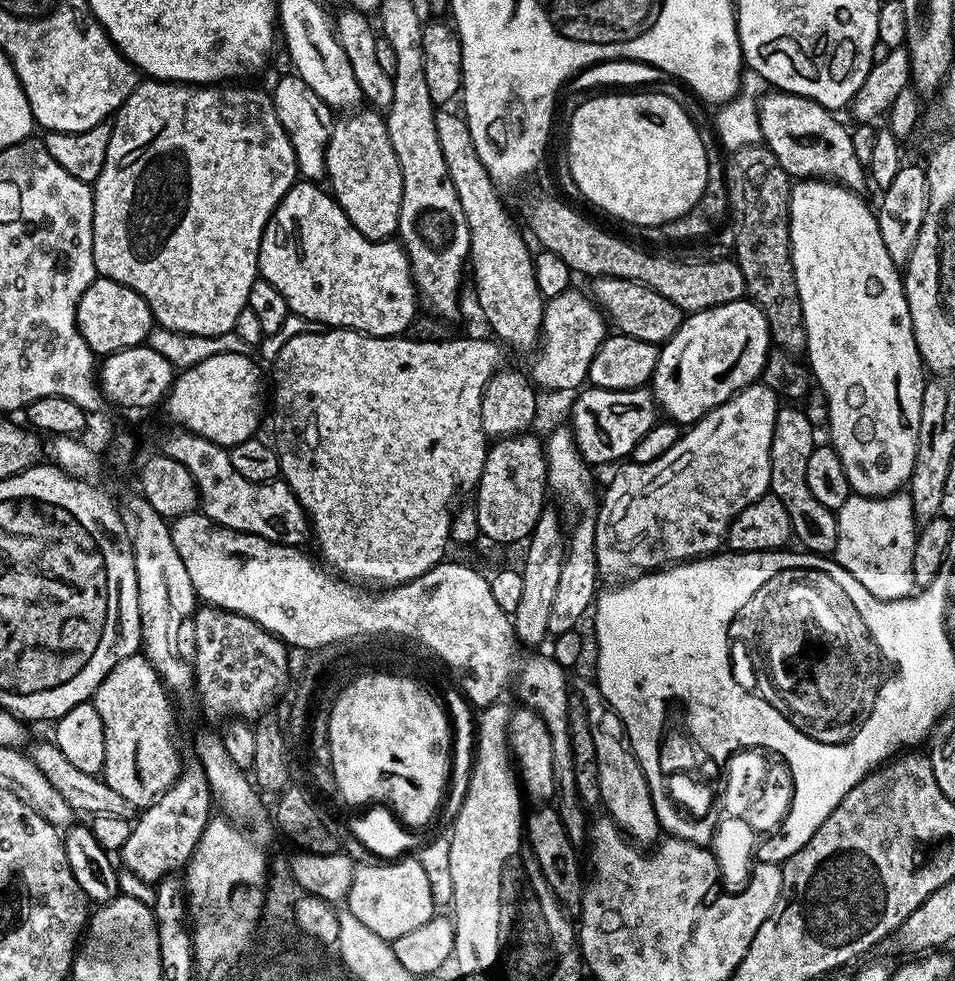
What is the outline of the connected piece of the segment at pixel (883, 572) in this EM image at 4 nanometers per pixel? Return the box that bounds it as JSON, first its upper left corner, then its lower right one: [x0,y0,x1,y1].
[834,492,918,600]

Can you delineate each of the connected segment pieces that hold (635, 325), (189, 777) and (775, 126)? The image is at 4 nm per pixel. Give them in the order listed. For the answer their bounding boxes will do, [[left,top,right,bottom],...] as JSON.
[[590,276,685,346],[118,766,214,884],[760,90,866,194]]

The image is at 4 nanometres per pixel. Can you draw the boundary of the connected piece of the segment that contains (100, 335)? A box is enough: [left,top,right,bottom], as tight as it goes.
[76,278,154,358]

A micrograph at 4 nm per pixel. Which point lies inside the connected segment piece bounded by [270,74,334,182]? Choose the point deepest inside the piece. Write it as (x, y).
(308, 121)

